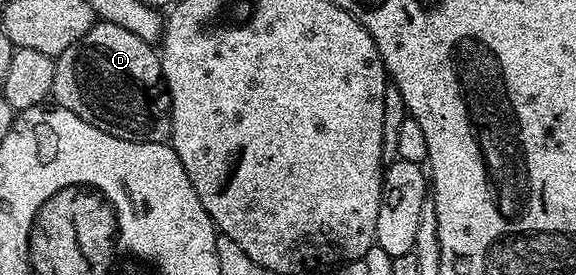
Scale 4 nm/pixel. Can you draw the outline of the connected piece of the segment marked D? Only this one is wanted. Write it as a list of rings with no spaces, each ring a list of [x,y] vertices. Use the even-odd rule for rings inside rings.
[[[98,20],[91,31],[79,39],[79,43],[67,47],[67,51],[55,58],[55,83],[51,97],[60,108],[70,109],[79,115],[79,119],[91,123],[91,127],[99,127],[99,131],[119,139],[165,143],[173,136],[171,99],[165,78],[161,76],[158,50],[150,42],[139,39],[139,35],[126,31],[124,27],[115,27],[115,23]]]

